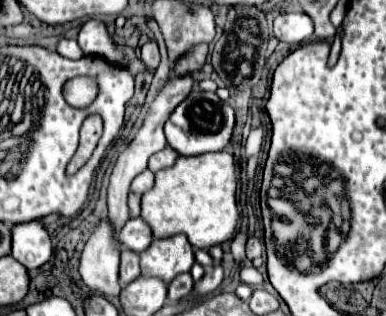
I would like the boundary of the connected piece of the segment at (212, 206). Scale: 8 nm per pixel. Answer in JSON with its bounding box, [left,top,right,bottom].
[141,152,239,250]

